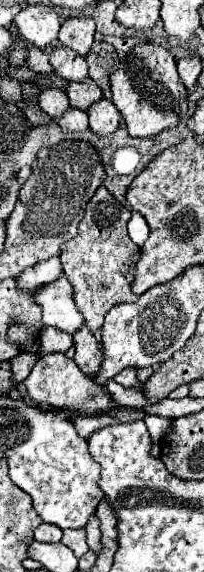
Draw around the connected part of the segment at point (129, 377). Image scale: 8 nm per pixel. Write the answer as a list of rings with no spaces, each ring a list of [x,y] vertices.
[[[126,368],[124,372],[116,374],[114,380],[116,380],[120,386],[124,386],[124,388],[136,388],[136,390],[142,390],[142,384],[140,384],[140,380],[138,380],[134,368]]]

